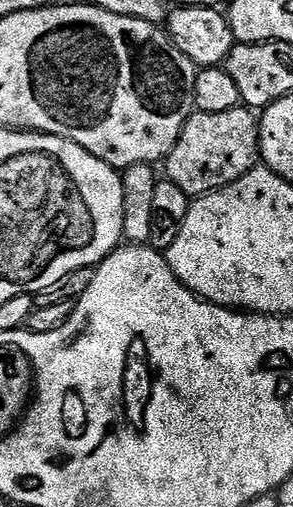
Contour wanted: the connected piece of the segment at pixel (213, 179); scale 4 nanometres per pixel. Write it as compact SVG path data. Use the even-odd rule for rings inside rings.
M239 105L224 113L204 113L195 110L194 114L188 117L172 153L164 160L165 178L176 184L186 195L191 197L207 195L209 191L219 191L221 187L226 187L232 181L244 177L244 173L251 171L259 159L258 119L251 108Z

